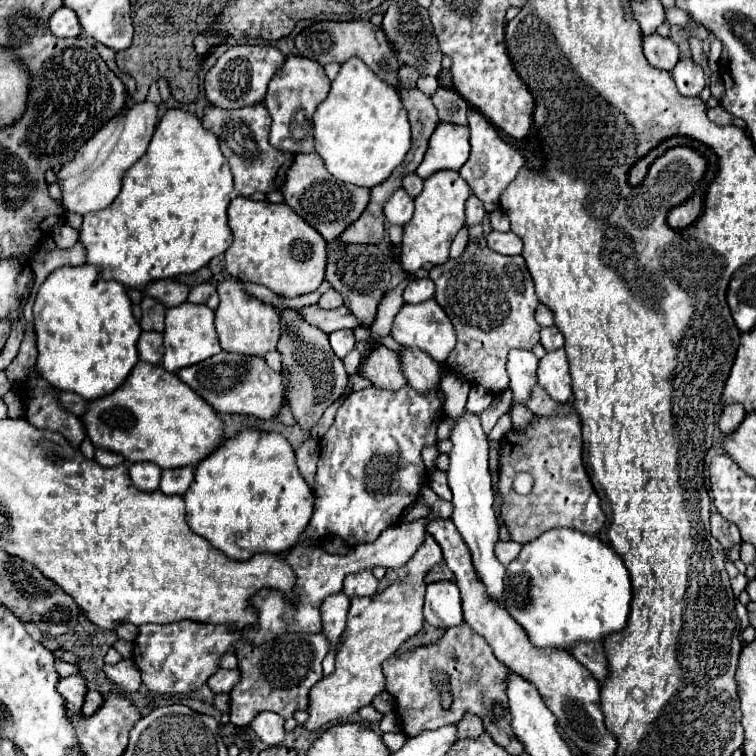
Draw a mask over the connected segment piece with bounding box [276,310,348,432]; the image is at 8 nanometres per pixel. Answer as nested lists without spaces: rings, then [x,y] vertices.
[[[296,310],[280,312],[280,328],[282,338],[278,340],[276,350],[282,356],[282,370],[290,374],[288,378],[290,410],[298,420],[300,428],[304,432],[310,432],[318,418],[322,416],[322,412],[344,394],[348,374],[344,370],[342,360],[334,356],[328,344],[328,334],[312,324],[306,324],[306,320],[302,320],[302,316]]]

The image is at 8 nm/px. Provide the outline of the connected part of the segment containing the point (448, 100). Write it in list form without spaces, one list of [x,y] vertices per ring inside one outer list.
[[[438,86],[438,90],[432,94],[432,102],[438,110],[438,118],[452,122],[452,124],[462,124],[466,126],[466,114],[468,114],[468,102],[458,96],[458,92],[448,90]]]

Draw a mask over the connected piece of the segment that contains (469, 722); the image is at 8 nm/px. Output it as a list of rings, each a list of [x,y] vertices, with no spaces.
[[[466,714],[458,722],[458,740],[462,740],[462,738],[478,738],[478,736],[482,736],[482,732],[484,732],[484,726],[482,726],[480,718],[474,716],[474,714]]]

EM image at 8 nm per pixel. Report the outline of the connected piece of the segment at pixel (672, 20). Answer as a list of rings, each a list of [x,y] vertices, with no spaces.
[[[666,8],[666,22],[668,24],[678,24],[678,26],[688,26],[688,24],[692,24],[692,20],[690,20],[690,16],[684,12],[684,10],[680,10],[680,8]]]

